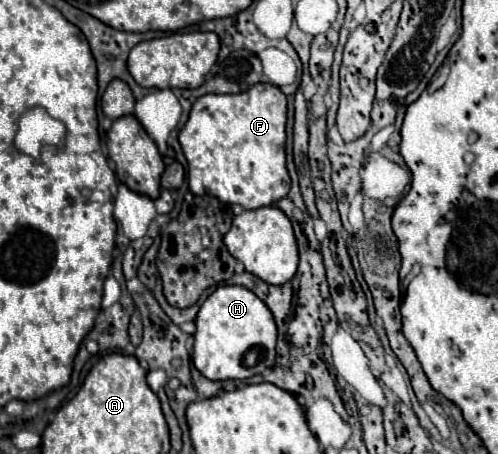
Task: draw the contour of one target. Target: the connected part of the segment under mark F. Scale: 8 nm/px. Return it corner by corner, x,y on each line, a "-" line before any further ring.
257,83
235,95
203,95
179,131
187,159
187,183
193,195
215,195
223,203
241,203
245,209
273,205
289,193
285,167
287,99
279,87

